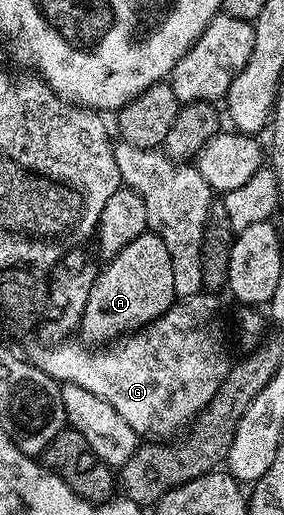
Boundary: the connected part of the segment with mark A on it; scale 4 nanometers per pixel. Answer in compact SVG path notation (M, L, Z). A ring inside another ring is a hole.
M145 233L128 241L105 266L94 279L80 324L81 338L90 345L106 345L129 332L147 327L176 301L172 257L168 257L168 248L158 235Z

